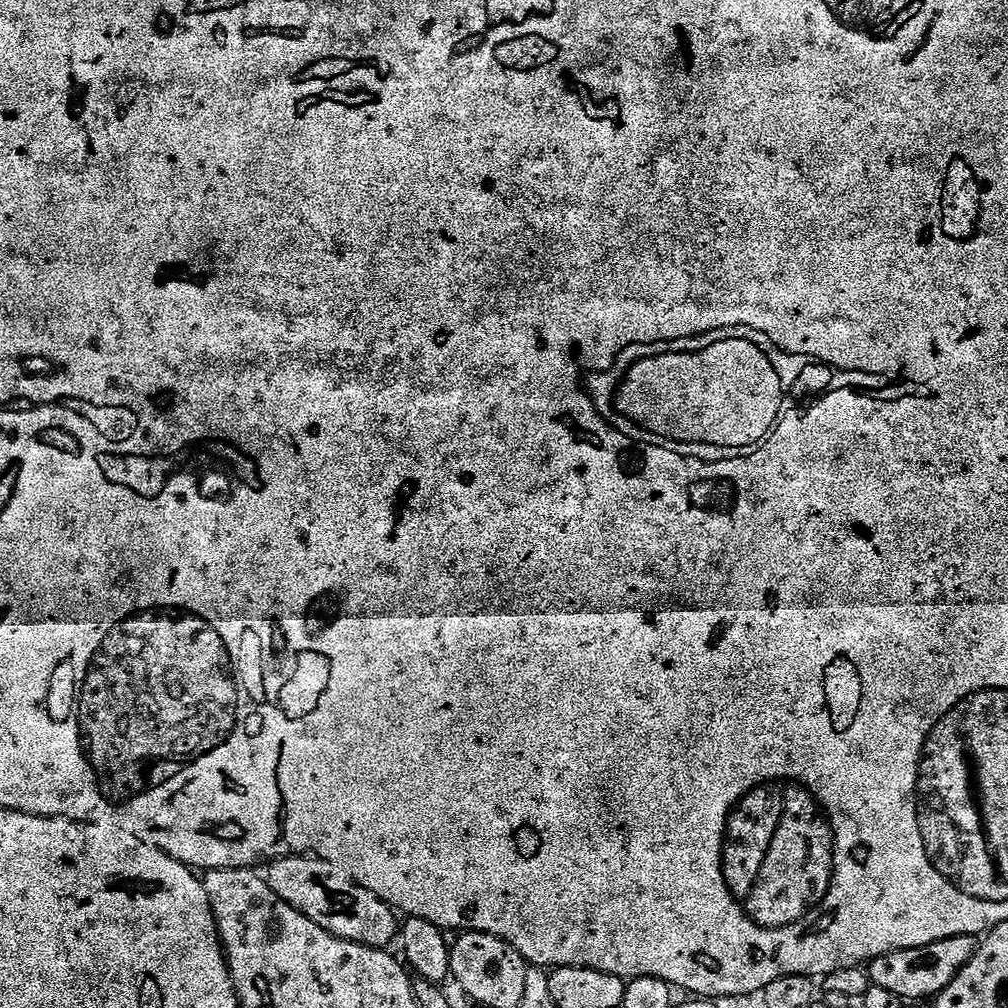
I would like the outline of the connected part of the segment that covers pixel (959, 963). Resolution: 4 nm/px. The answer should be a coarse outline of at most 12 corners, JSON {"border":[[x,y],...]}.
{"border":[[976,936],[900,948],[867,965],[901,1001],[935,998],[970,962]]}

